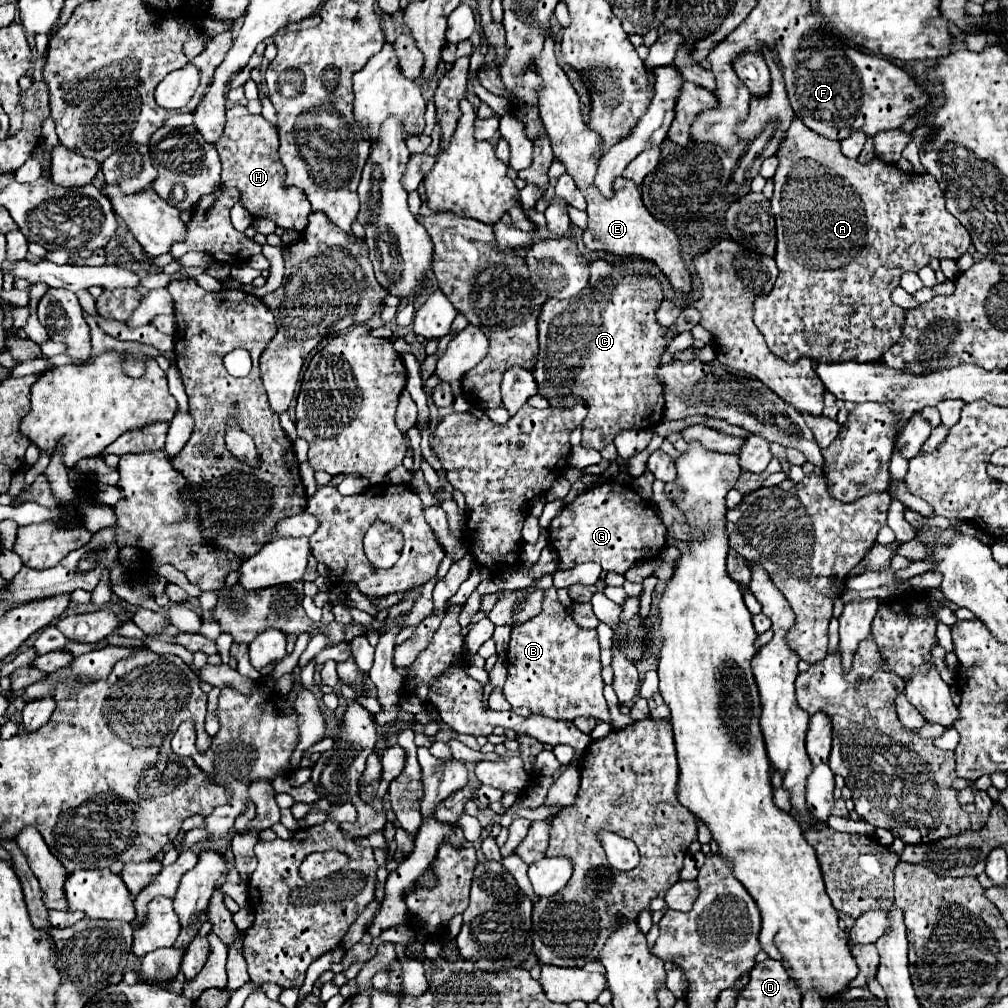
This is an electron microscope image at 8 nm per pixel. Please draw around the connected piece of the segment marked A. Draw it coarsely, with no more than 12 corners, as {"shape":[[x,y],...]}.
{"shape":[[792,119],[754,323],[786,361],[878,361],[890,293],[968,229],[930,173]]}

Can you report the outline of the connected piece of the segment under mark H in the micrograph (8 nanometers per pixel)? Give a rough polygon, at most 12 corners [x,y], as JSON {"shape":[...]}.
{"shape":[[244,105],[214,143],[222,185],[252,217],[304,231],[312,213],[286,185],[278,131]]}

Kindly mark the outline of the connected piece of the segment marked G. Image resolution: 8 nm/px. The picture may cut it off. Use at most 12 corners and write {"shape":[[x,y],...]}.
{"shape":[[628,485],[582,491],[550,523],[558,567],[656,559],[658,513]]}

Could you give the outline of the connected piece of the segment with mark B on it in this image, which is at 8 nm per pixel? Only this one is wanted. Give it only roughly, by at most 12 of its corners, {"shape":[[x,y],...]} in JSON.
{"shape":[[544,591],[512,627],[512,707],[610,723],[598,633]]}

